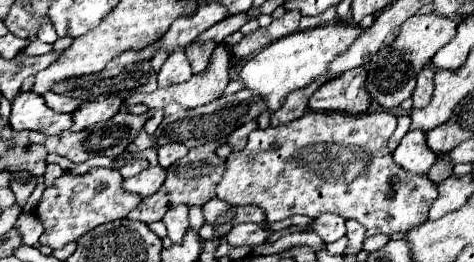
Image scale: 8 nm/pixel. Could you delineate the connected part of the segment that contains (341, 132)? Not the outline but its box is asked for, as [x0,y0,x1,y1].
[217,111,437,237]

